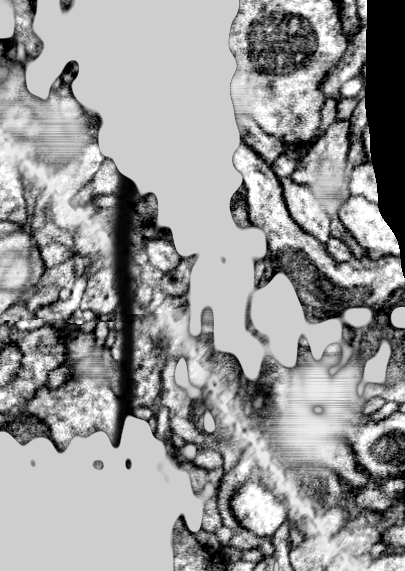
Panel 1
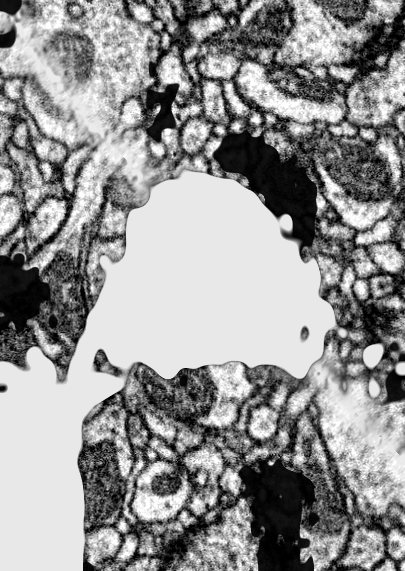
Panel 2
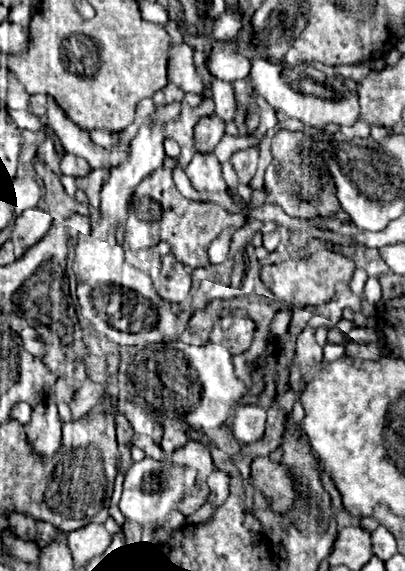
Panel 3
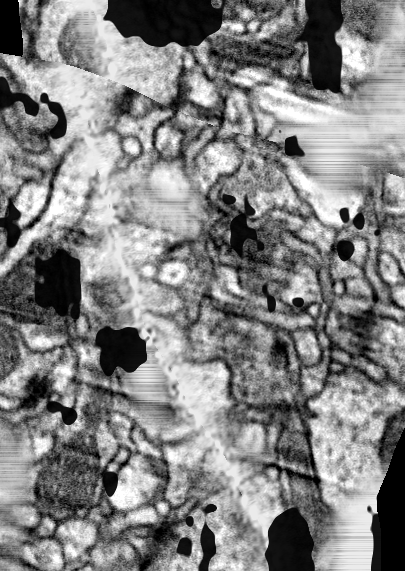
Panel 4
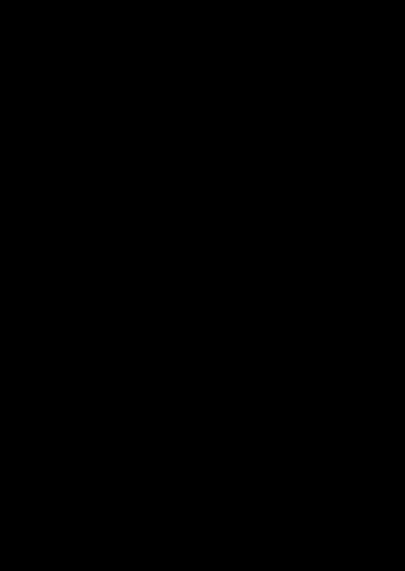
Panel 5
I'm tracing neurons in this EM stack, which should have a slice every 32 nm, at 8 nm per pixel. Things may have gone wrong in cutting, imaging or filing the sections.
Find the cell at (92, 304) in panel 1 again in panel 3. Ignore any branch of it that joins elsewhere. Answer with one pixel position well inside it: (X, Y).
(309, 282)

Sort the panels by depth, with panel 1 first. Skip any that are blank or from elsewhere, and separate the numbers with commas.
1, 4, 2, 3

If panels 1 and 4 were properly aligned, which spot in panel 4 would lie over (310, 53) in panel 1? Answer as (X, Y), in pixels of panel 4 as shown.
(65, 55)

